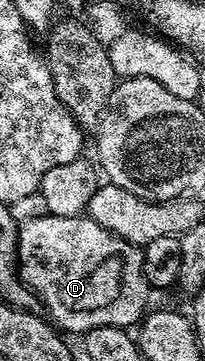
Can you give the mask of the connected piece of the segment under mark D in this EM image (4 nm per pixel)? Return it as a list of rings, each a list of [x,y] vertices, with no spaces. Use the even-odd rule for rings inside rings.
[[[47,214],[21,222],[16,257],[19,279],[35,292],[47,318],[61,332],[83,333],[102,325],[128,329],[145,314],[143,250],[102,229],[93,219]]]

